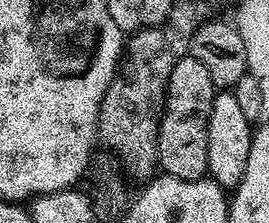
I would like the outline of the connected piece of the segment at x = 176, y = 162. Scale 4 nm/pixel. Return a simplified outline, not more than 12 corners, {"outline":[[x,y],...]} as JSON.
{"outline":[[187,54],[172,66],[157,167],[201,180],[216,89]]}

